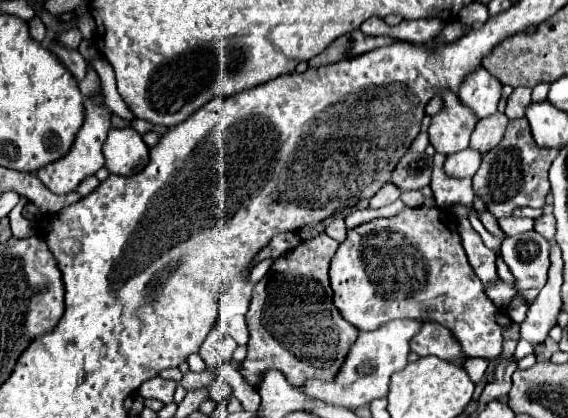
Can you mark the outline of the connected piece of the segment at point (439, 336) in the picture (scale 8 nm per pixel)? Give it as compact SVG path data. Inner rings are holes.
M427 321L421 333L417 333L411 339L411 351L415 351L419 357L435 355L455 365L465 363L465 353L461 353L461 347L457 345L457 337L453 337L449 329L445 329L443 325L437 325L435 321Z

